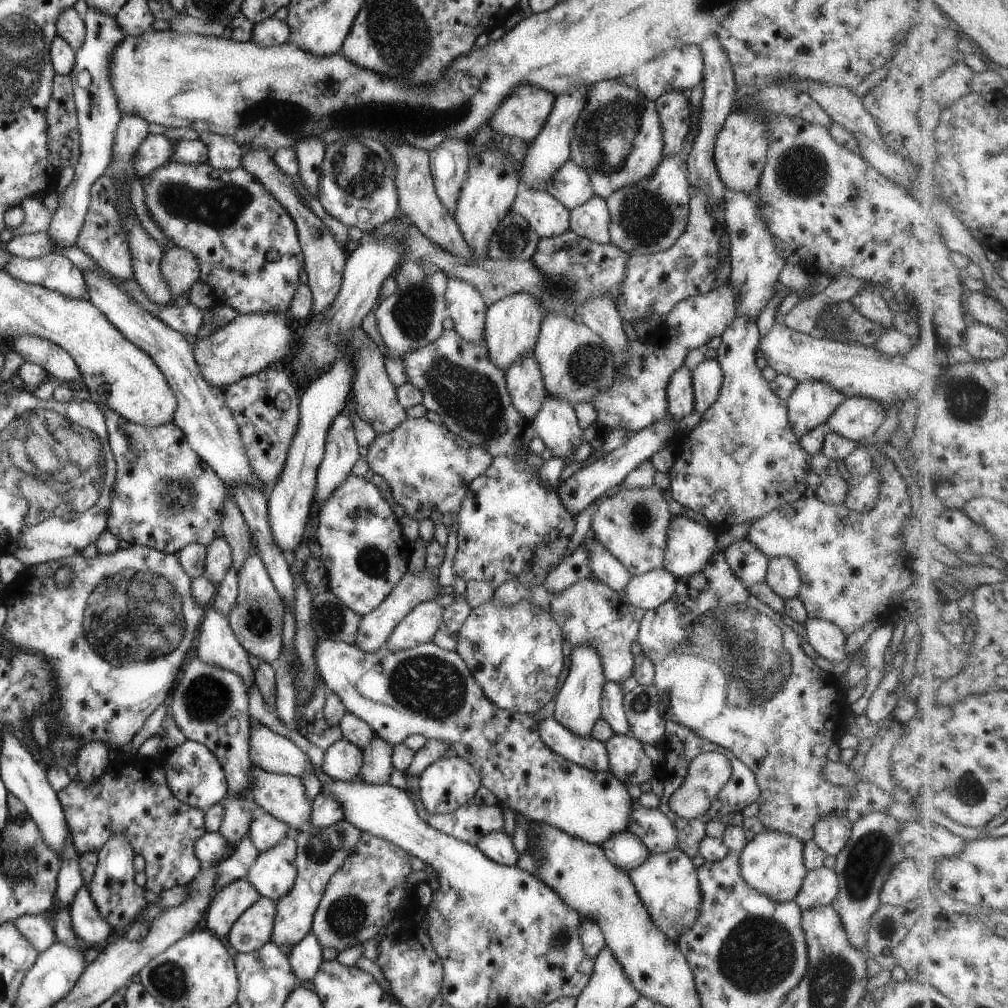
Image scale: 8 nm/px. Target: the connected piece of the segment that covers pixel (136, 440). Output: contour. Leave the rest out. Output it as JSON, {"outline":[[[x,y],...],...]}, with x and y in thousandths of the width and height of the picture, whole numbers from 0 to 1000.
{"outline":[[[99,403],[99,407],[102,409],[107,430],[106,444],[115,461],[105,526],[116,537],[125,537],[130,542],[144,542],[163,550],[175,550],[182,542],[191,538],[205,542],[213,534],[220,533],[220,497],[227,485],[188,446],[182,429],[170,419],[156,424],[144,424],[123,417],[108,405]]]}

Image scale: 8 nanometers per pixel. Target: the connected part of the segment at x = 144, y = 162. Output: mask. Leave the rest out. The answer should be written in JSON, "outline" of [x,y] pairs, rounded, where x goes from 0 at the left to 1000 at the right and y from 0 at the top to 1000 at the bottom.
{"outline":[[[146,133],[132,151],[131,171],[136,178],[144,177],[161,165],[170,154],[172,140],[163,134]]]}

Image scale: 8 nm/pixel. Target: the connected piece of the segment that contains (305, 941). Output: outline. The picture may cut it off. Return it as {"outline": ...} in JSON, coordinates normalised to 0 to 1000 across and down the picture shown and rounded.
{"outline":[[[309,925],[290,938],[286,954],[295,970],[295,976],[299,972],[310,972],[313,969],[319,954],[319,941]]]}

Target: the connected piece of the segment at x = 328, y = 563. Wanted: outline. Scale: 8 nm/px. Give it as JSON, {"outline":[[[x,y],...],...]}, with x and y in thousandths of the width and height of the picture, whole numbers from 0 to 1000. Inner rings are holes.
{"outline":[[[346,470],[319,499],[313,510],[312,531],[318,547],[316,556],[323,564],[325,585],[356,612],[371,605],[404,567],[408,541],[399,532],[399,525],[388,504],[387,495],[383,495],[367,475]]]}

